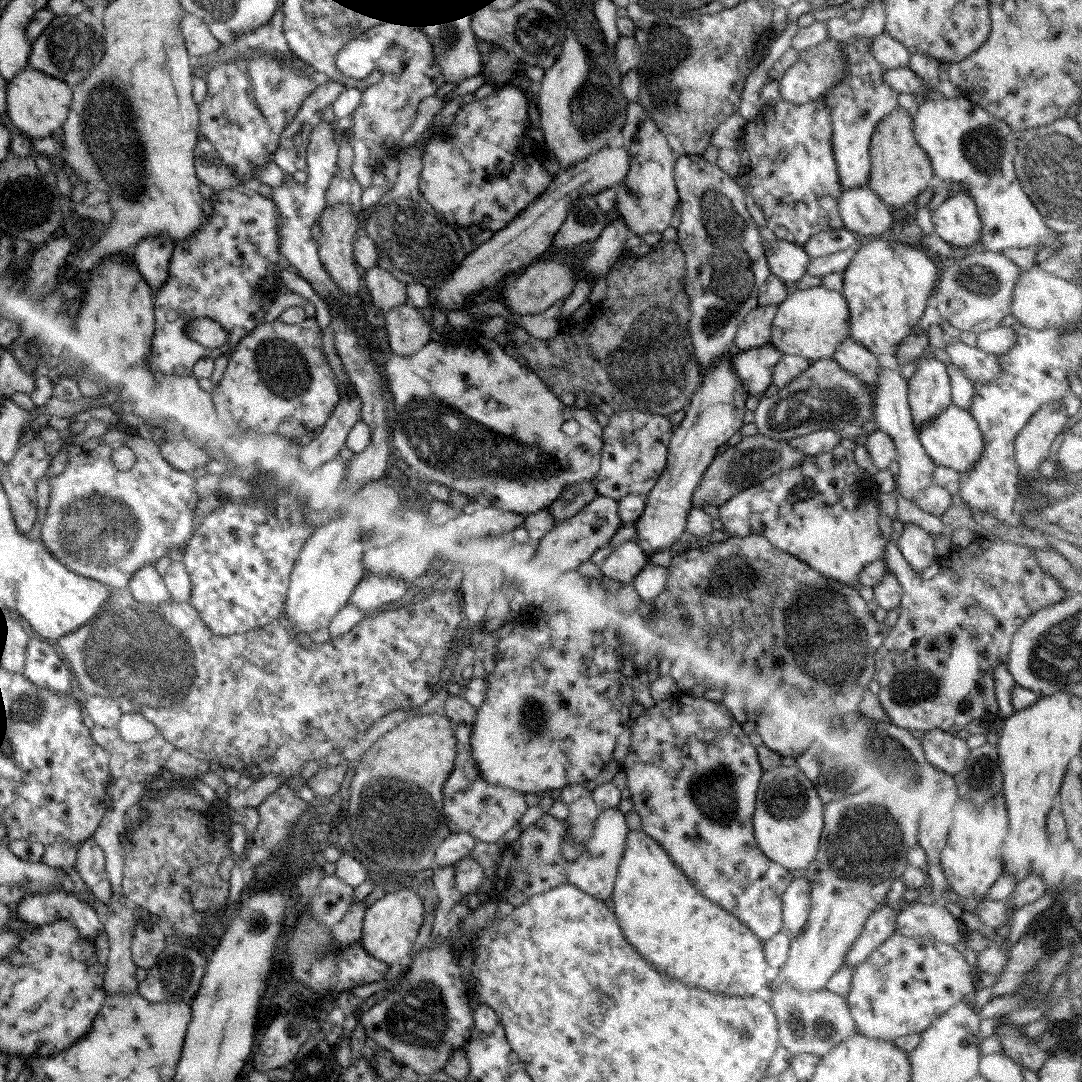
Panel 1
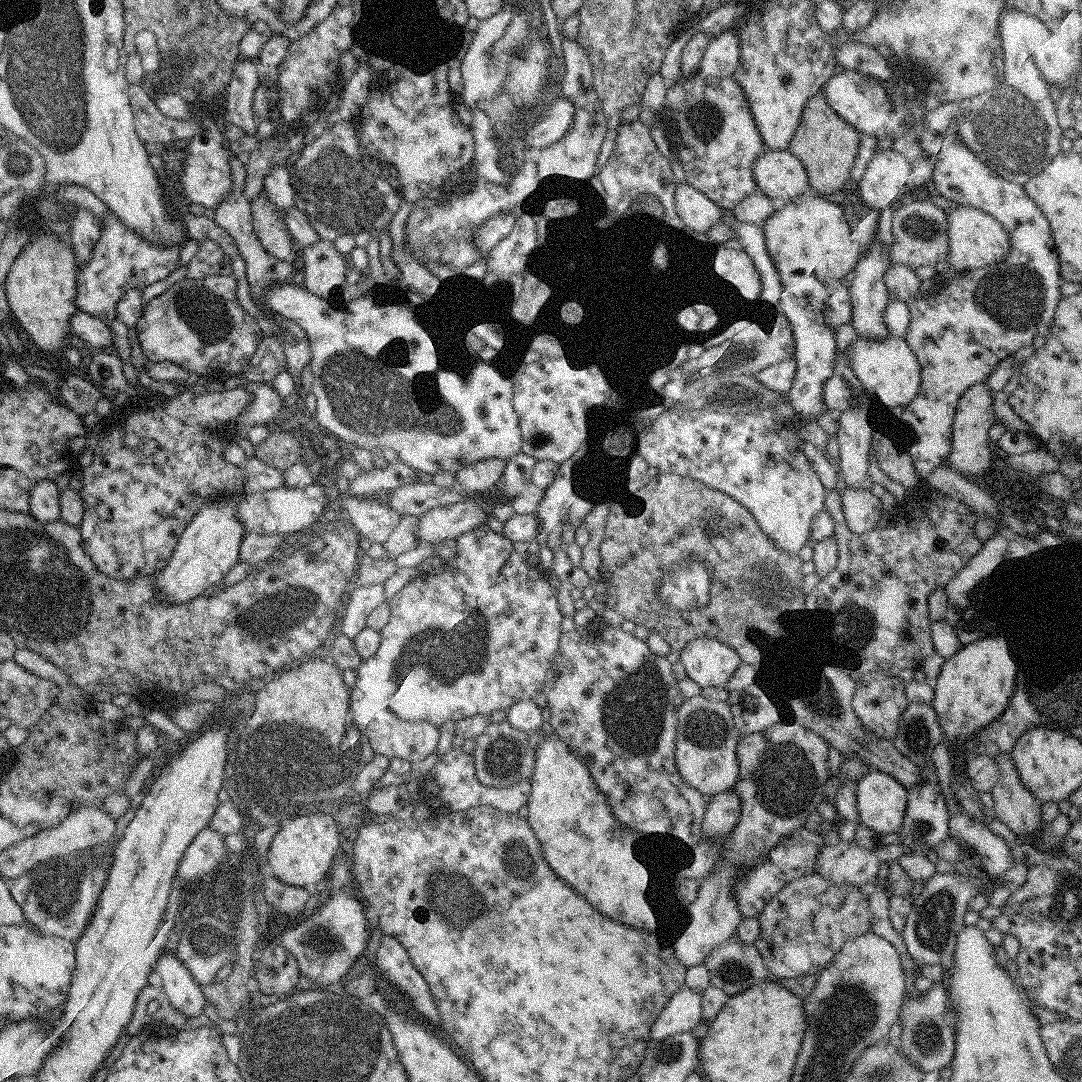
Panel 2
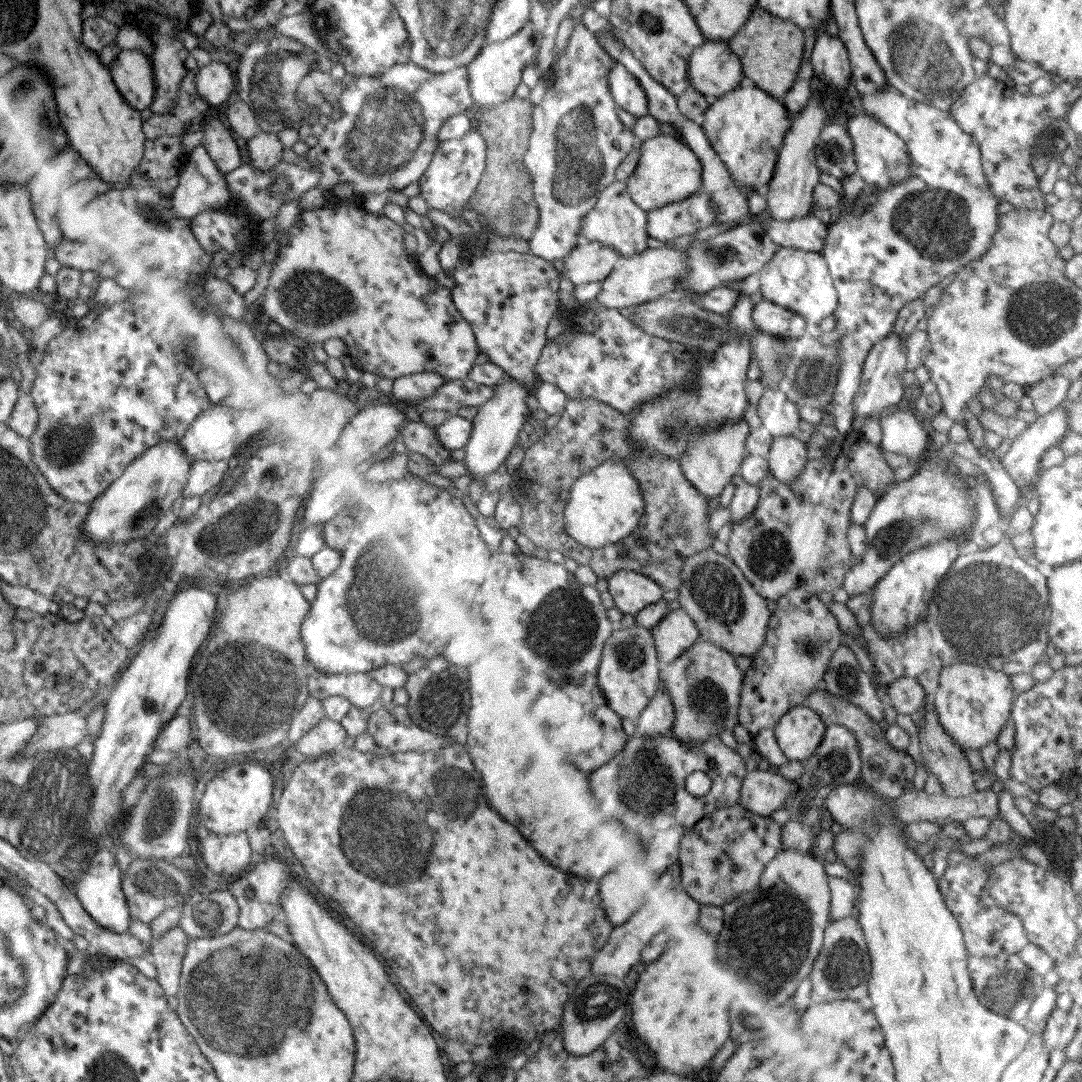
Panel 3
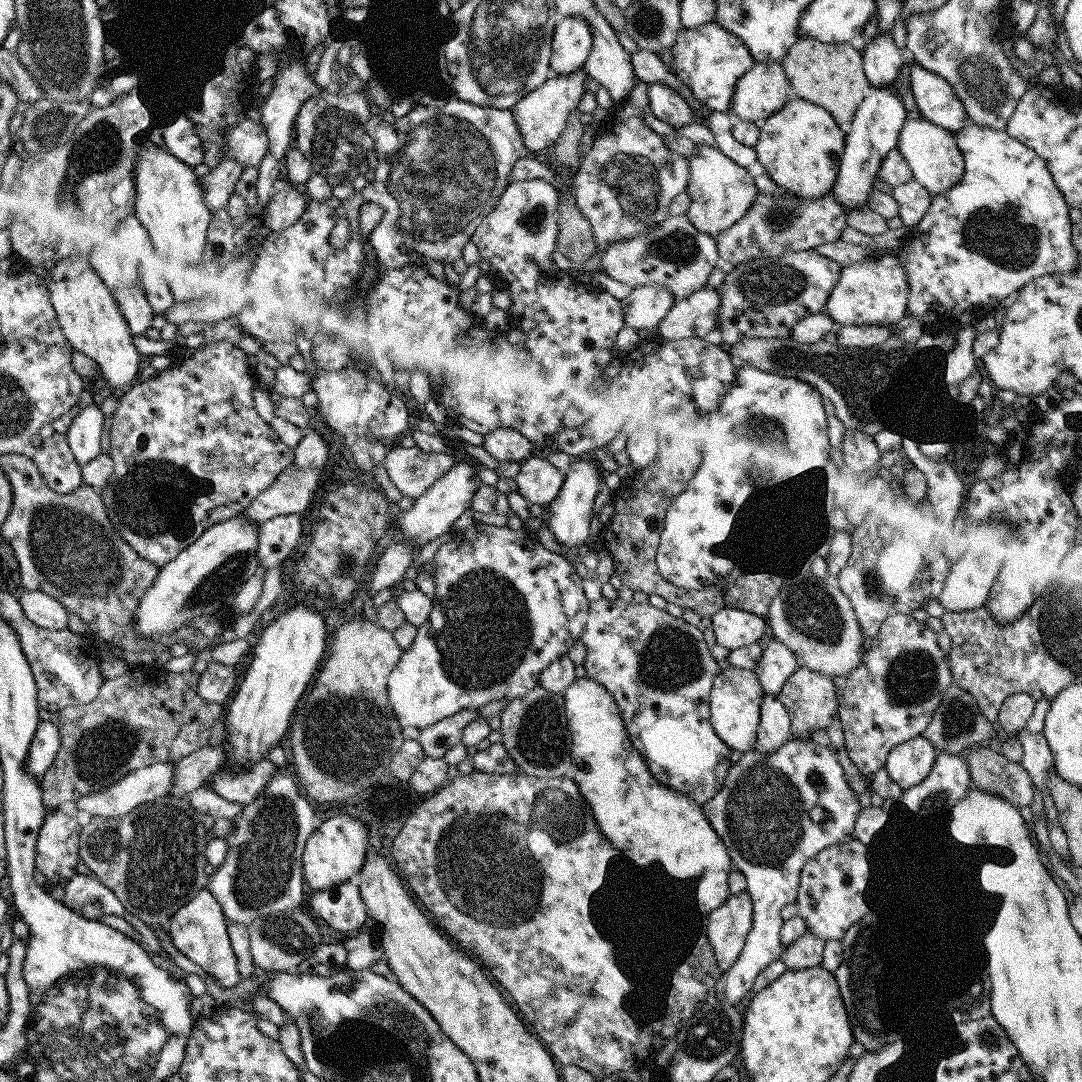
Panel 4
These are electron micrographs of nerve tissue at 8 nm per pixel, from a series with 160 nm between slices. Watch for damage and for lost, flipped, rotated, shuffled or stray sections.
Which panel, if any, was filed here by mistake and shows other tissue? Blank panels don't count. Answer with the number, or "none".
none

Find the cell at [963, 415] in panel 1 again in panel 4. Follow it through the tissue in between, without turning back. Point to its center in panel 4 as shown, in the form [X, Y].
[876, 293]

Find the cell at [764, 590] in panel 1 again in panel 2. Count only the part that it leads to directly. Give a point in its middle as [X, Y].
[755, 588]

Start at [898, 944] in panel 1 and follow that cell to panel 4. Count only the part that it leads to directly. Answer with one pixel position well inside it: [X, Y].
[838, 885]

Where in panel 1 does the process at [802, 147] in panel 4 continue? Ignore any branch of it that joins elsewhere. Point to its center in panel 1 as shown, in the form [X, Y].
[887, 286]

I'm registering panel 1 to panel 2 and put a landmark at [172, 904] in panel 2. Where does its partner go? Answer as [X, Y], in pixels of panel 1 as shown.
[283, 965]

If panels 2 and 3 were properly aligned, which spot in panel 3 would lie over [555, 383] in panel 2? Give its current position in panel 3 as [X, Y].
[507, 286]

